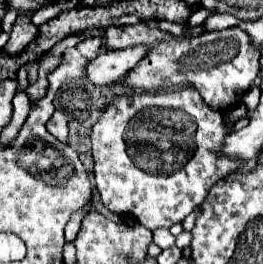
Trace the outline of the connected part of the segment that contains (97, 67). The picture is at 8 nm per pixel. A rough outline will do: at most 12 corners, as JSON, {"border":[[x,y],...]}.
{"border":[[143,47],[105,51],[87,63],[83,79],[117,83],[139,63]]}

